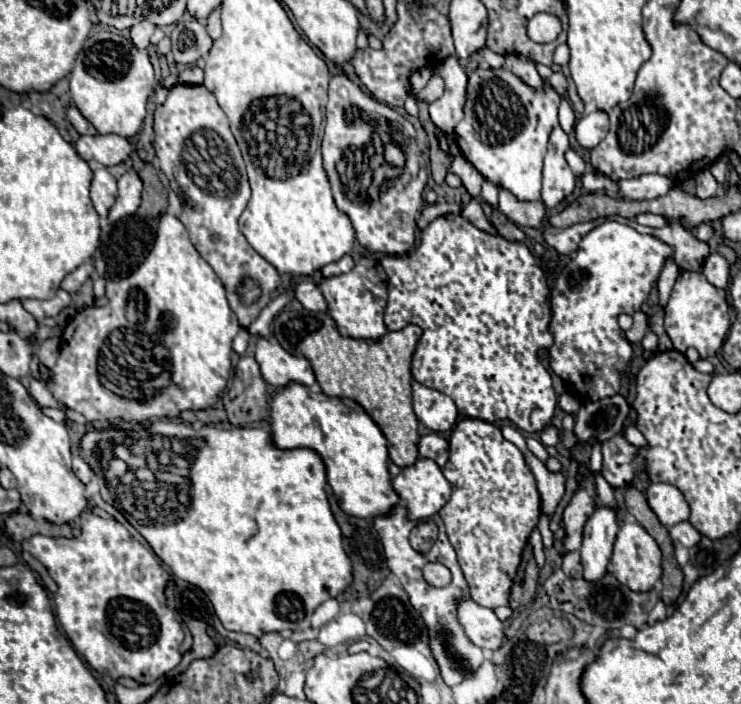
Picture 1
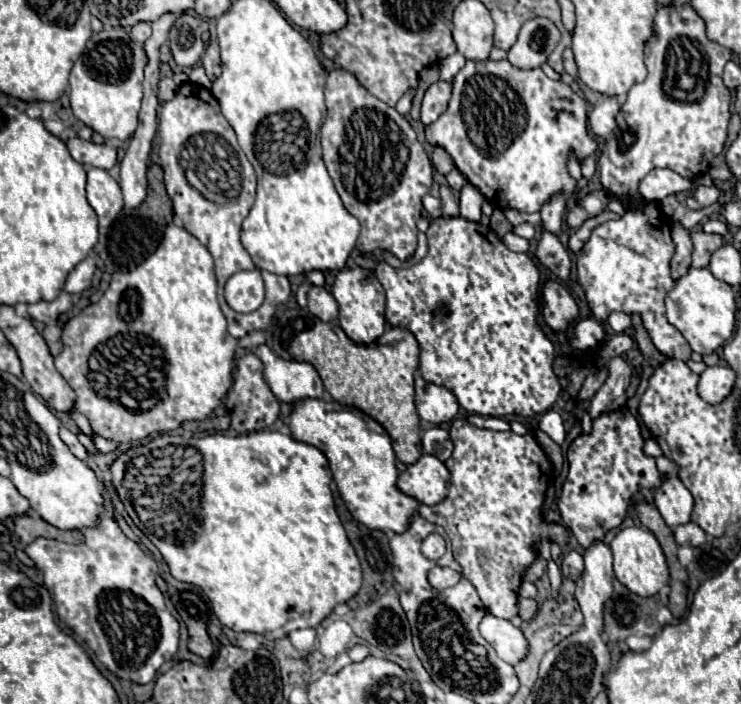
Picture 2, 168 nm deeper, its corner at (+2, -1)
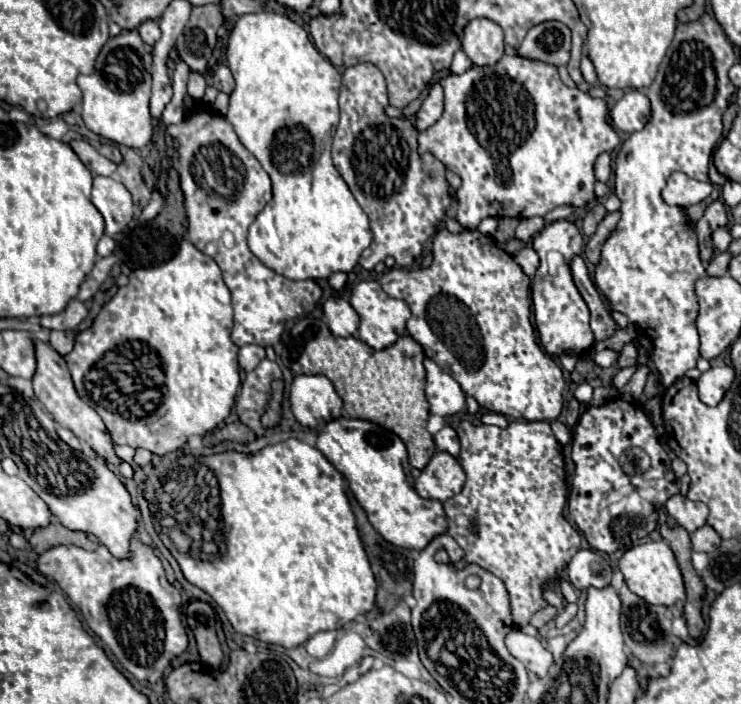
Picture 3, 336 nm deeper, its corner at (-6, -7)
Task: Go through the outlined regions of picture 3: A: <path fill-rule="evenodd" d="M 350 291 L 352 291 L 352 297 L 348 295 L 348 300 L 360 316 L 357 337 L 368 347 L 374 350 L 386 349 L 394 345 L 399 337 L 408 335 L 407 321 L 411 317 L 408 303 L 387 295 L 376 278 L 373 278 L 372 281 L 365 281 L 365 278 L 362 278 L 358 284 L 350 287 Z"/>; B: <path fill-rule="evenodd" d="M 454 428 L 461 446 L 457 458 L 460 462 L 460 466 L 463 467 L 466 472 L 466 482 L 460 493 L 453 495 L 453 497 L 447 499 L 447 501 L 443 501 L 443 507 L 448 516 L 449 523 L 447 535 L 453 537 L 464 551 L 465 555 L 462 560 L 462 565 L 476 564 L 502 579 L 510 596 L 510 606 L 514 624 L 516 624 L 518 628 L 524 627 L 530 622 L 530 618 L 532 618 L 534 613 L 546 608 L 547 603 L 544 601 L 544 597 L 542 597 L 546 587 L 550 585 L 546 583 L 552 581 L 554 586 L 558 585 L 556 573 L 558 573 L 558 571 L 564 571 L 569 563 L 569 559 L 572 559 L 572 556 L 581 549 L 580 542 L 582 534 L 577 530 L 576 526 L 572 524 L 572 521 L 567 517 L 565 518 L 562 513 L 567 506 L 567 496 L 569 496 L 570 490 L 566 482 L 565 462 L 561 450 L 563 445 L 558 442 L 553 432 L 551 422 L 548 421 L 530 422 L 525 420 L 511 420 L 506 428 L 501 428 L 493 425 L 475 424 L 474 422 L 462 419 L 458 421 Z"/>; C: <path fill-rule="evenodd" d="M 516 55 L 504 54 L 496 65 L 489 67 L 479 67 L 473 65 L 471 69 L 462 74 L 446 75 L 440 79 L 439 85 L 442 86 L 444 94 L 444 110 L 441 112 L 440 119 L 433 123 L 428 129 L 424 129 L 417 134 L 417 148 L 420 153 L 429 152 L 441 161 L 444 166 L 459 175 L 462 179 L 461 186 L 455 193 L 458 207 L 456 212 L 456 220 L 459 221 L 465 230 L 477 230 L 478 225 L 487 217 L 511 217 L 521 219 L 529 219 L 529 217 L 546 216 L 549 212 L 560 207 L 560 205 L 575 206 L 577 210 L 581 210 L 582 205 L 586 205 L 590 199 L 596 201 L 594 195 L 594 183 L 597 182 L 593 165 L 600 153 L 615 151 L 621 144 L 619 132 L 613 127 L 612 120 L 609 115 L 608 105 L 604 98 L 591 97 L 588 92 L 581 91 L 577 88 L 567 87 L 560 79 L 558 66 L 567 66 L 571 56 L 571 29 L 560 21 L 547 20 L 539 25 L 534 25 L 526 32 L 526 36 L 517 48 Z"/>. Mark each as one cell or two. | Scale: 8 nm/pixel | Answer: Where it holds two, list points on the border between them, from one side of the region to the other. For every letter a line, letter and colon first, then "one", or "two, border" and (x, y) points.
A: one
B: one
C: two, border (517, 54), (549, 62), (557, 68)

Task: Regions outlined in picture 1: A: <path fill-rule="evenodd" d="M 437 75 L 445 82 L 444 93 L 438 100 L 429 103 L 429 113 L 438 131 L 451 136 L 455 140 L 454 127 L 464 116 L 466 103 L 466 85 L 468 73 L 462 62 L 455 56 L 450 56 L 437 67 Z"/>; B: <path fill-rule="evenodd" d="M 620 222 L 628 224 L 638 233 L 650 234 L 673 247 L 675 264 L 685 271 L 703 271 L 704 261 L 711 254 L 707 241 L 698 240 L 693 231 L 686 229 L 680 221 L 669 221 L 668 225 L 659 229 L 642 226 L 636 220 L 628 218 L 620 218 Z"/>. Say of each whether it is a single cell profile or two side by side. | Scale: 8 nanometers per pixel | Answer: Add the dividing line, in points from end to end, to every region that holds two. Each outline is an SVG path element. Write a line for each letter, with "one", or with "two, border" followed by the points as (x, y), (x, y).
A: one
B: one

